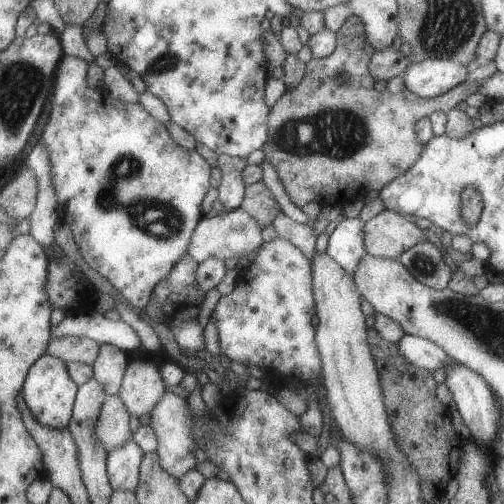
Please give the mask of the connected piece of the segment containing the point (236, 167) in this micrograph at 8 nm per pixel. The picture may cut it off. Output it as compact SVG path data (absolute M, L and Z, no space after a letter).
M216 156L216 167L221 171L221 182L217 186L218 200L225 212L237 209L244 196L245 184L242 182L242 172L246 166L246 158Z

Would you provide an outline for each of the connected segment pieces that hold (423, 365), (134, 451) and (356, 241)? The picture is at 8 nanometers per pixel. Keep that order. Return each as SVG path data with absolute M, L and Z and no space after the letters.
M405 335L396 343L398 352L415 367L433 373L439 369L455 365L447 354L436 343L417 337Z
M132 438L106 452L106 474L112 491L136 490L142 457L143 452Z
M345 217L329 235L326 254L349 275L353 274L360 259L366 254L363 228L364 222L358 217Z

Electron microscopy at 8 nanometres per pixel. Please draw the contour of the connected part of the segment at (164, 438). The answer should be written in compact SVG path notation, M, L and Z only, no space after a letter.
M165 392L164 396L155 404L150 411L146 422L153 430L157 440L156 453L159 467L172 478L179 479L185 472L192 470L195 466L195 458L191 450L196 448L190 434L190 414L189 406L185 398Z

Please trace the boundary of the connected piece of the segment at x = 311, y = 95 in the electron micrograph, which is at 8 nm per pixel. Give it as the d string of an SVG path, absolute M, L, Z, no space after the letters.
M351 16L335 34L336 46L331 55L321 59L311 58L306 63L303 79L294 88L283 90L283 95L268 113L267 137L261 148L263 160L274 166L289 201L299 208L313 201L321 208L339 206L340 194L345 190L353 192L353 196L367 190L381 191L383 186L403 175L421 153L423 145L415 137L415 122L434 111L447 113L478 90L478 82L464 81L434 98L415 97L415 94L406 90L400 93L390 93L387 90L377 92L368 70L374 50L367 43L362 23Z

